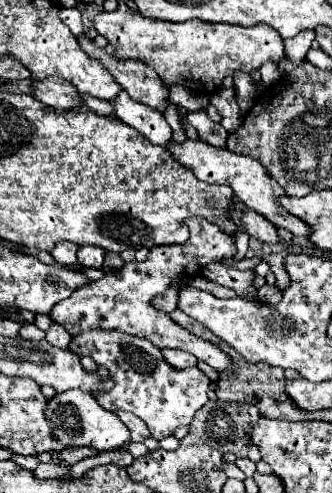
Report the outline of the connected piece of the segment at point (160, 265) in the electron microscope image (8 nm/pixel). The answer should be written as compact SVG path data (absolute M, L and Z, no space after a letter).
M192 217L186 221L190 227L190 239L184 245L162 245L162 247L152 247L150 255L144 263L126 263L118 271L106 273L102 279L92 281L90 287L82 287L82 291L74 291L70 299L64 299L54 307L50 317L58 321L70 335L78 335L88 329L118 329L126 331L130 335L142 337L152 341L156 347L172 347L172 349L182 349L192 355L196 355L200 361L206 361L210 367L214 367L218 373L232 371L234 361L230 355L226 355L218 345L200 339L180 325L174 325L174 321L160 311L154 311L150 307L150 299L164 289L168 289L170 281L174 277L184 277L198 275L208 263L218 261L222 257L234 257L236 255L236 243L234 237L228 237L222 233L214 223L202 219L202 217Z

